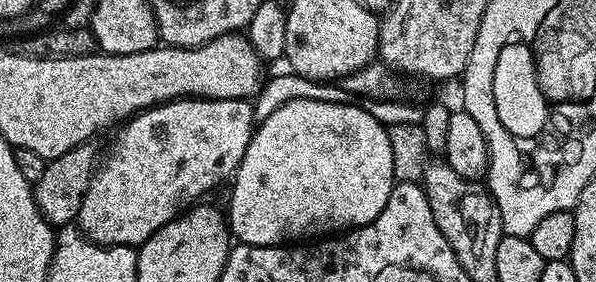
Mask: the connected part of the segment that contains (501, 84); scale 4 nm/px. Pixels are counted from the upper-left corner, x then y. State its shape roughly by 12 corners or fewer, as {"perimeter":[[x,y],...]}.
{"perimeter":[[500,51],[490,99],[508,135],[546,127],[548,143],[572,143],[566,101],[534,97],[528,55]]}

